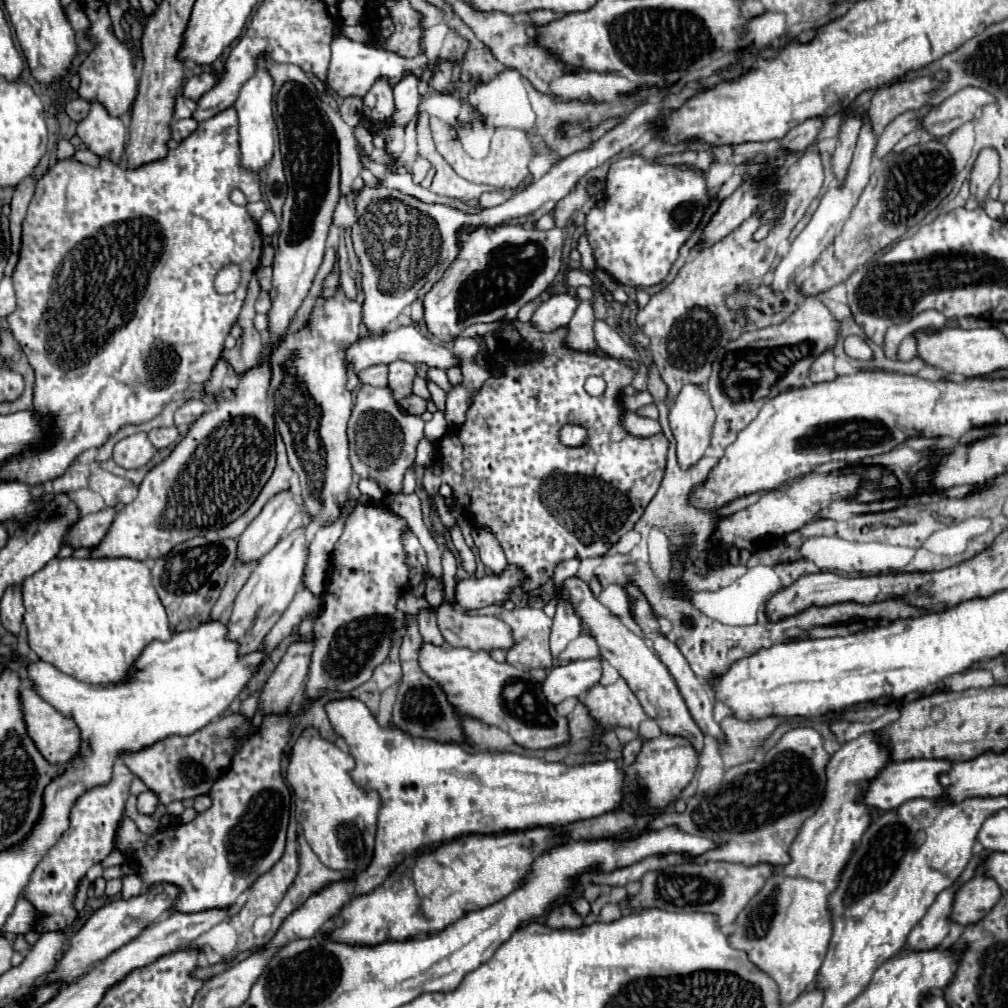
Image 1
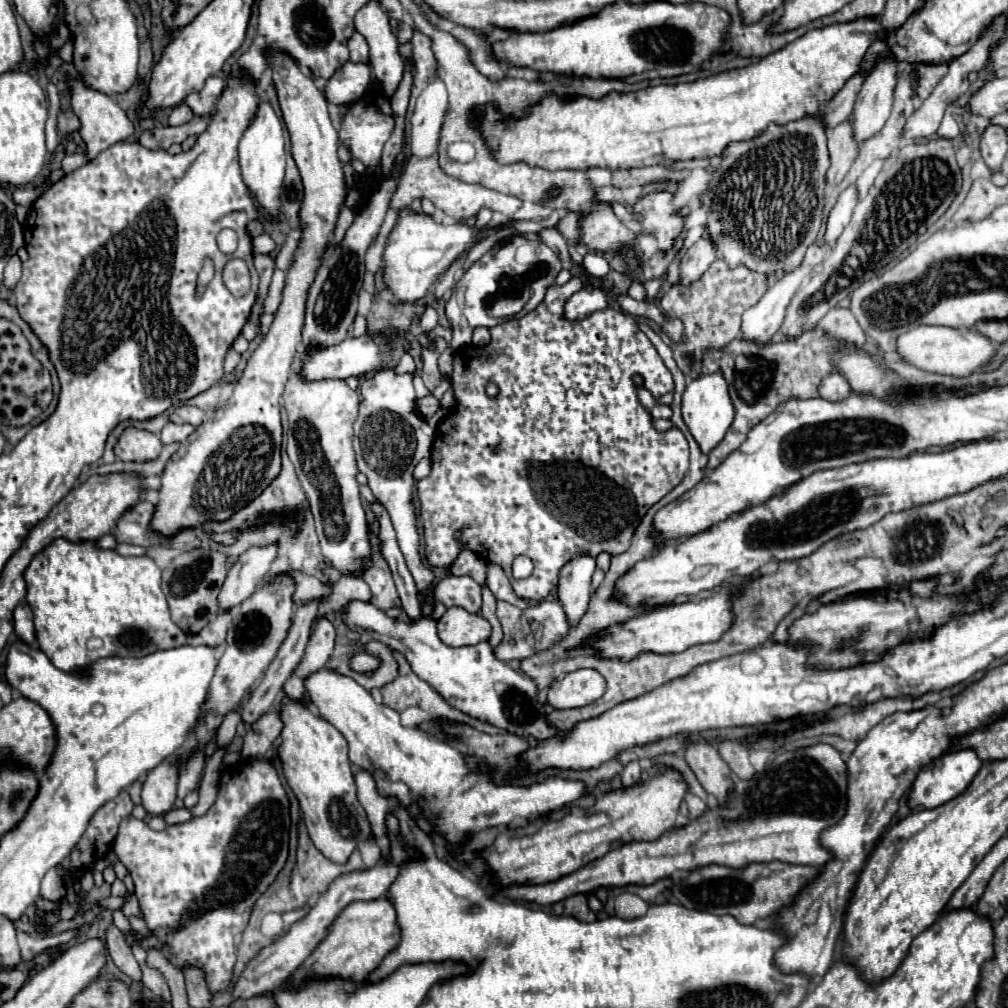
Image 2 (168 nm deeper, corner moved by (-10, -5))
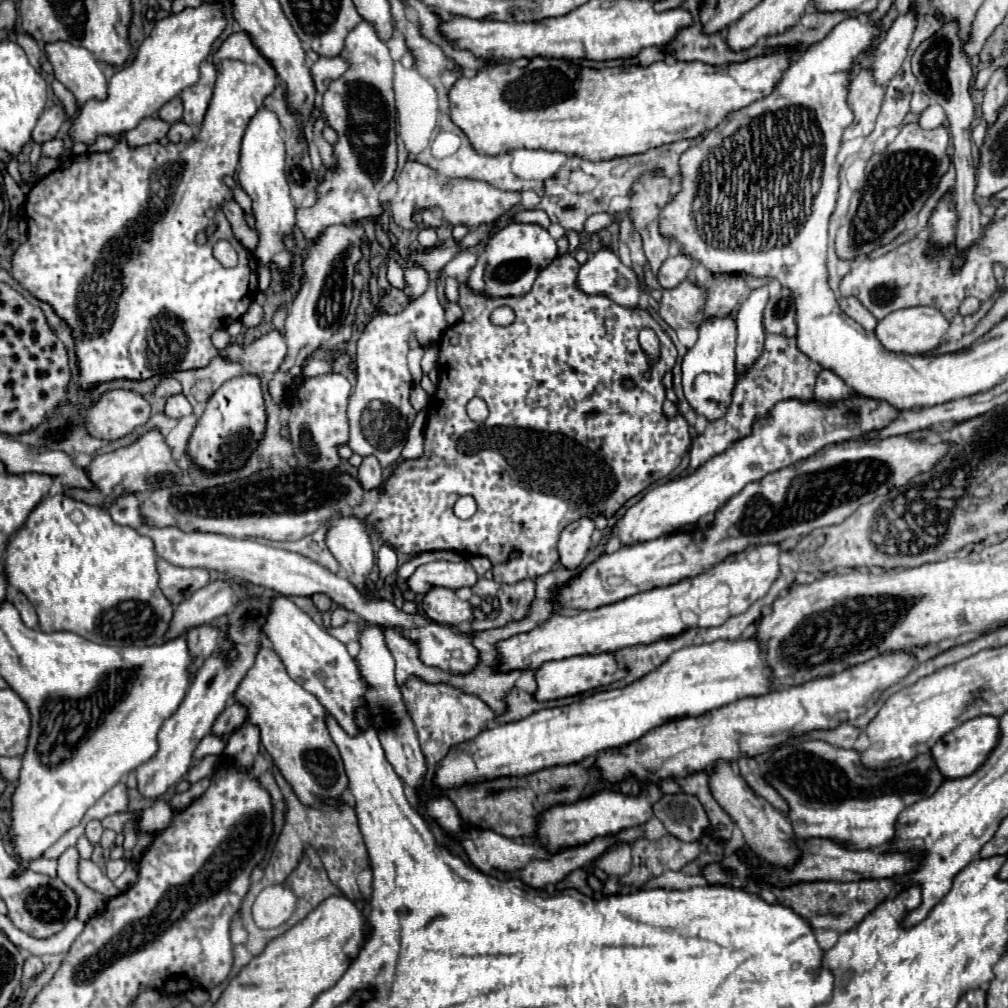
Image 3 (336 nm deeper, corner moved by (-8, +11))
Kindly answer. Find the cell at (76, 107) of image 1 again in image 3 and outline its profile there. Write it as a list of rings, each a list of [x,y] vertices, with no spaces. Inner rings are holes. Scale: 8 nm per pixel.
[[[50,106],[42,112],[42,116],[38,118],[38,124],[32,132],[32,140],[36,142],[46,142],[46,140],[52,140],[56,136],[56,132],[60,130],[64,122],[64,108],[62,106]]]

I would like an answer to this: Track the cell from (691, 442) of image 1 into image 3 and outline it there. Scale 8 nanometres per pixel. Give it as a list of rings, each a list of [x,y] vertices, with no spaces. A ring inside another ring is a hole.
[[[732,318],[704,320],[698,330],[698,342],[682,360],[682,386],[688,404],[708,422],[722,418],[732,402],[736,386],[736,326]]]

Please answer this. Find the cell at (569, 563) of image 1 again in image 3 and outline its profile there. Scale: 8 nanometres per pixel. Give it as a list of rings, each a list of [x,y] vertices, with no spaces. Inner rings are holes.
[[[576,520],[576,524],[564,528],[558,540],[558,554],[562,568],[576,570],[582,564],[584,556],[590,550],[592,532],[594,532],[592,520]]]

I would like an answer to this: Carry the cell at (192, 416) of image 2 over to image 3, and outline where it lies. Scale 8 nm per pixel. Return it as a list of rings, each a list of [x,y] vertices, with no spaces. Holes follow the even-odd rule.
[[[162,378],[154,394],[158,398],[170,398],[170,396],[176,396],[180,392],[182,392],[182,386],[180,386],[178,380],[174,380],[174,378]]]

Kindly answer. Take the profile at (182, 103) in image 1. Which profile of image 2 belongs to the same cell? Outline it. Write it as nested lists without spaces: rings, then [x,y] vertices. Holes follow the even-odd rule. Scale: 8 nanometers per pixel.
[[[180,104],[180,106],[176,106],[176,108],[172,110],[172,114],[170,114],[170,118],[168,118],[168,124],[170,124],[170,126],[182,126],[182,124],[190,122],[192,118],[194,118],[192,110],[190,110],[186,104]]]

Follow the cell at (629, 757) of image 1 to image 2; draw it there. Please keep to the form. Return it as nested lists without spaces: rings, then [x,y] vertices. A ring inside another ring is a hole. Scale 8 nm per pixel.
[[[630,762],[620,776],[622,776],[622,786],[624,788],[634,786],[640,780],[640,764],[638,762]]]

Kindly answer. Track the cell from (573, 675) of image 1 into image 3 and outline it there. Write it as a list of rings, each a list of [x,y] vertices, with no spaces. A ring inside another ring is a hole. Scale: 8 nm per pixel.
[[[610,652],[572,656],[572,658],[548,662],[548,664],[542,664],[536,670],[536,684],[538,684],[536,700],[544,702],[544,700],[556,700],[556,698],[566,698],[566,696],[576,696],[576,694],[594,690],[598,686],[612,684],[612,682],[620,680],[620,676],[624,676],[624,668],[620,668],[616,664],[616,660],[614,660],[614,656]]]

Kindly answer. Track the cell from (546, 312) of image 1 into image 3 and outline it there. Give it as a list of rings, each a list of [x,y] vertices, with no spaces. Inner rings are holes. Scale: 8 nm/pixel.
[[[612,250],[596,252],[580,268],[576,286],[584,294],[604,294],[628,308],[638,306],[638,276]]]

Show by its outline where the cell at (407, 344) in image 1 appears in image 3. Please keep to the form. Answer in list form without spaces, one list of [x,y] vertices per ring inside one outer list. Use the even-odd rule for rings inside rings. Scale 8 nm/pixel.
[[[270,330],[266,336],[258,338],[250,346],[230,344],[220,354],[226,356],[228,360],[246,360],[256,368],[258,374],[274,374],[282,366],[288,354],[288,346],[284,338],[284,330]]]

